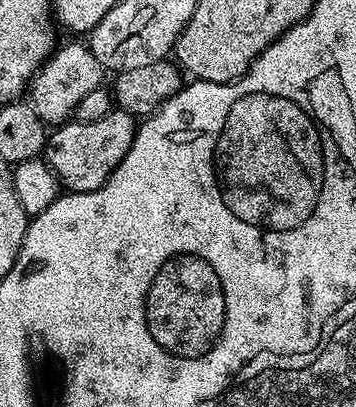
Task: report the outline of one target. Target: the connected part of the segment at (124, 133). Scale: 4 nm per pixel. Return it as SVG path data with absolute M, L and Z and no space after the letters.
M118 107L112 108L105 119L97 119L94 123L81 123L71 119L48 132L41 156L57 175L64 190L72 193L97 191L97 187L101 187L109 179L117 163L121 163L121 159L129 155L136 128L136 118Z

